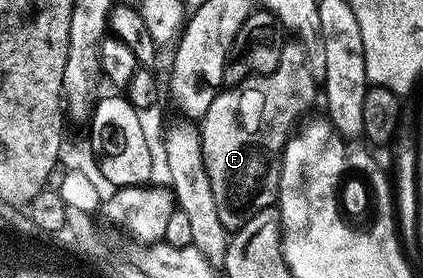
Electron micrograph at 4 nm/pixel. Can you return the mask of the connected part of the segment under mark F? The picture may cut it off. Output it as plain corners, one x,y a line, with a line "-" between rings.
291,42
281,44
282,52
276,69
259,82
262,83
259,87
243,86
241,88
243,91
239,93
235,103
230,89
219,91
212,101
212,105
208,105
208,109
201,117
204,169
208,173
212,193
218,202
218,210
222,213
222,224
228,229
239,226
238,215
249,217
255,211
265,211
275,206
278,197
278,178
282,167
282,148
285,147
287,139
291,136
292,128
295,126
294,121
313,105
317,95
319,98
320,83
312,73
308,53
302,42

